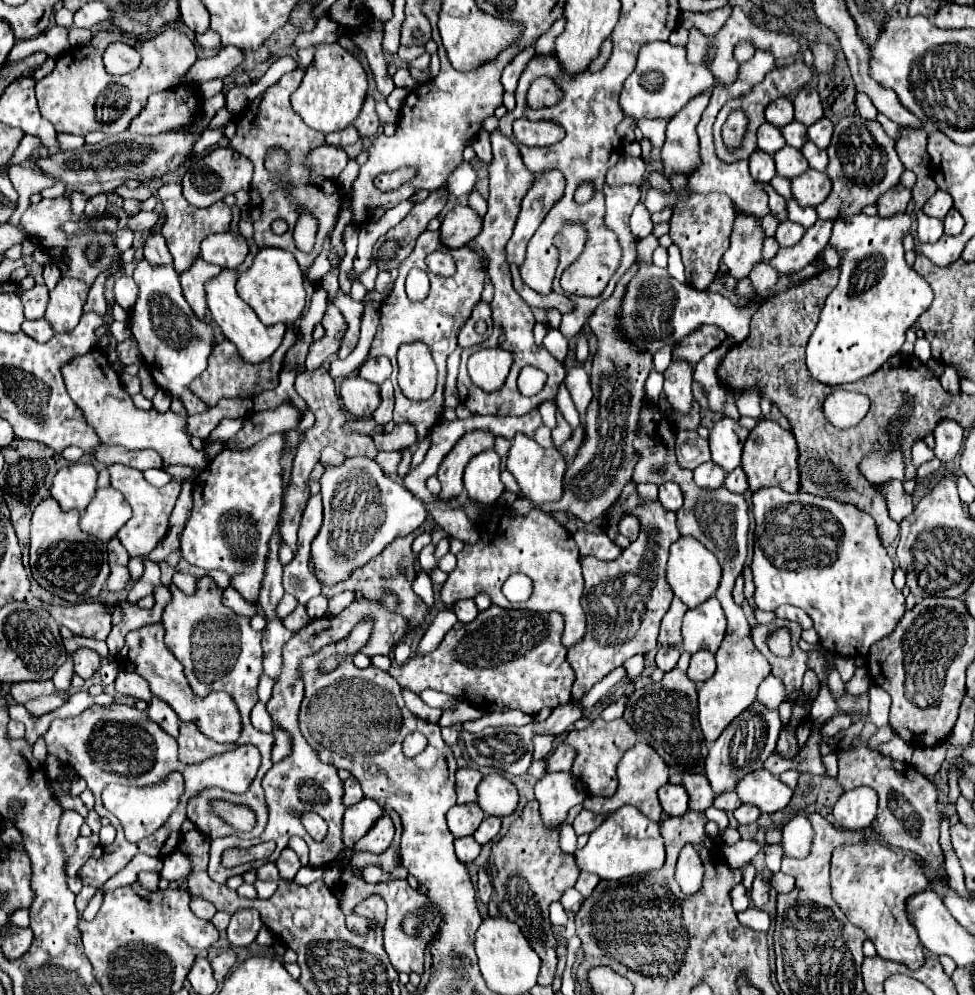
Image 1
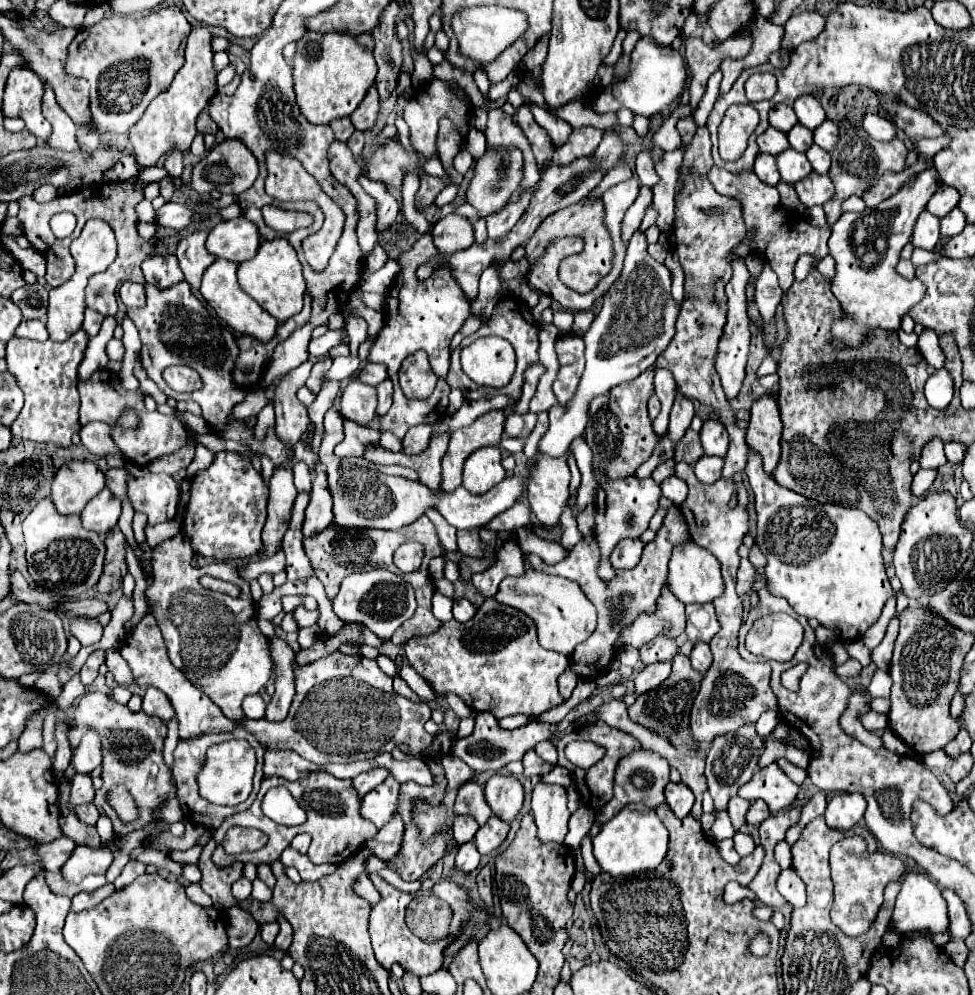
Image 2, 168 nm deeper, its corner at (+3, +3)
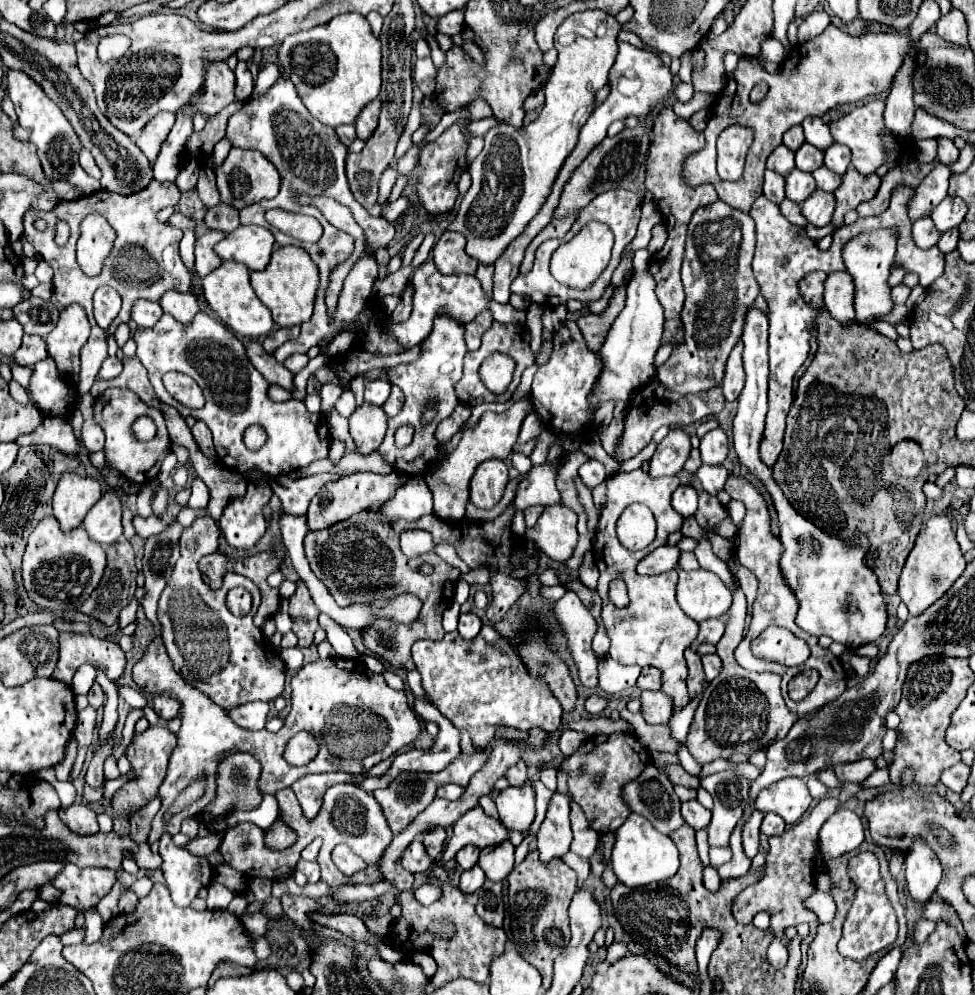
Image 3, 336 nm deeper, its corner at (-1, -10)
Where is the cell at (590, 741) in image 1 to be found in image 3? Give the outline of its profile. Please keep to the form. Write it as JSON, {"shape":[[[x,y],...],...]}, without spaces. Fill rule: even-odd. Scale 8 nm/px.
{"shape":[[[609,734],[609,736],[593,736],[569,758],[563,760],[563,768],[583,768],[583,774],[577,778],[569,778],[569,790],[573,800],[583,808],[589,826],[599,834],[615,832],[623,820],[631,814],[631,810],[621,800],[623,784],[635,780],[639,772],[649,764],[649,752],[641,748],[633,734]],[[603,776],[603,784],[595,784],[593,778]]]}

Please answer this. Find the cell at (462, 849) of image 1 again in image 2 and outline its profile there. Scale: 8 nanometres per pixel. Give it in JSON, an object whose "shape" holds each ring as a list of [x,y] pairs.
{"shape":[[[463,843],[463,845],[459,845],[457,857],[455,857],[455,865],[457,865],[463,873],[475,871],[477,865],[479,865],[479,861],[481,861],[481,855],[479,855],[475,843]]]}

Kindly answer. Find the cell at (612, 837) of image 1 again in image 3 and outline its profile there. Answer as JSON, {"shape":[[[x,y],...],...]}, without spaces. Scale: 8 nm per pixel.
{"shape":[[[629,814],[629,818],[615,830],[611,868],[621,884],[629,888],[638,888],[673,876],[679,868],[679,854],[673,840],[655,830],[647,818],[639,814]]]}

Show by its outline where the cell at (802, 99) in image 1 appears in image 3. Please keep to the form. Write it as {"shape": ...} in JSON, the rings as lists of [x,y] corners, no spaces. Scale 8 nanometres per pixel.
{"shape":[[[807,118],[807,120],[803,120],[801,126],[805,130],[805,140],[811,142],[813,146],[817,146],[819,150],[825,150],[833,144],[833,136],[823,118]]]}

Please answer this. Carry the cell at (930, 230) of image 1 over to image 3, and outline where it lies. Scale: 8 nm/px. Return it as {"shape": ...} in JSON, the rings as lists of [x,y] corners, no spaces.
{"shape":[[[923,218],[913,224],[913,240],[919,248],[927,250],[927,248],[935,246],[939,242],[939,238],[941,238],[941,232],[935,228],[931,218]]]}

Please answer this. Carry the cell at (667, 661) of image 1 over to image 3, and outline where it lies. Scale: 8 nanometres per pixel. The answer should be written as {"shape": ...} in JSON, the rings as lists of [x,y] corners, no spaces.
{"shape":[[[641,692],[641,714],[649,724],[667,724],[673,712],[671,698],[663,696],[663,692]]]}

